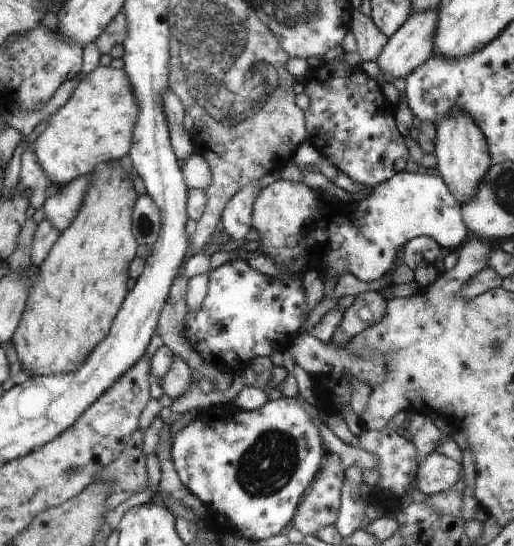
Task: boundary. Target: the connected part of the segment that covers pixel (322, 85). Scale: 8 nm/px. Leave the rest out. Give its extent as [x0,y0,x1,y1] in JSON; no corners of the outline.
[301,51,409,193]

